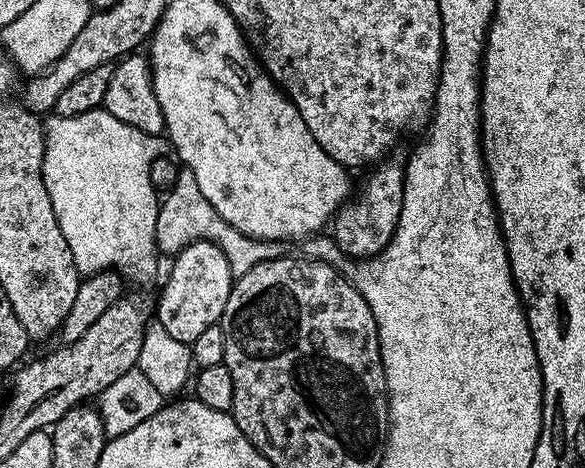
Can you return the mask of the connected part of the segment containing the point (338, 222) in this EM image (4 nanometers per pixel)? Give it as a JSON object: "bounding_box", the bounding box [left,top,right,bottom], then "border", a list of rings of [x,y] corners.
{"bounding_box":[332,158,406,260],"border":[[[394,158],[383,159],[365,173],[367,176],[362,189],[359,192],[357,189],[353,199],[338,209],[332,221],[334,243],[345,256],[355,260],[368,260],[371,256],[378,256],[388,246],[388,242],[392,242],[392,234],[396,234],[404,202],[406,169],[401,159],[390,159]]]}

